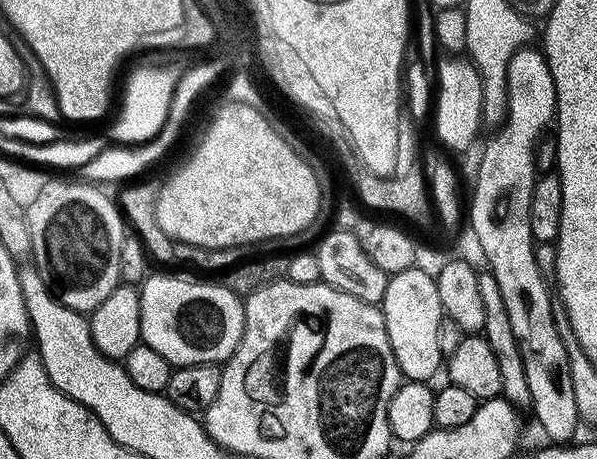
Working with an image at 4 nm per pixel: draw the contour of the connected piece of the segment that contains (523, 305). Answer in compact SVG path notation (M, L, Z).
M526 47L513 56L509 64L509 106L505 112L505 120L503 124L496 130L497 133L485 145L485 150L481 153L481 162L477 165L477 182L473 185L473 202L467 205L467 221L470 226L475 229L479 235L480 244L488 261L487 269L495 275L495 283L499 283L499 291L503 294L503 303L507 306L507 316L511 318L511 327L515 331L515 339L519 343L519 355L523 355L523 371L527 371L527 388L531 390L531 413L537 416L537 421L541 424L541 429L550 438L548 439L553 443L569 443L574 440L573 437L577 433L577 425L581 421L579 415L579 407L575 407L575 390L571 383L571 367L567 367L567 351L563 351L563 341L559 339L559 333L555 331L555 323L553 322L553 306L555 304L554 294L551 292L551 285L547 282L546 274L541 272L539 263L537 262L537 250L535 242L531 235L531 195L533 188L539 176L539 169L536 169L533 164L537 161L537 140L541 137L541 132L545 128L552 126L555 121L555 114L557 112L557 85L553 81L553 76L549 70L549 60L545 58L544 52L540 48L533 49L534 47Z

